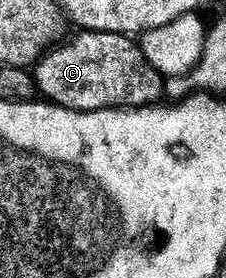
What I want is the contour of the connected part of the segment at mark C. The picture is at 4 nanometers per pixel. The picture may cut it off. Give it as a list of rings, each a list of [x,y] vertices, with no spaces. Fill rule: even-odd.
[[[82,31],[75,39],[68,39],[47,51],[33,68],[34,84],[43,100],[69,111],[108,111],[115,107],[153,107],[163,98],[163,75],[152,69],[131,36]]]

